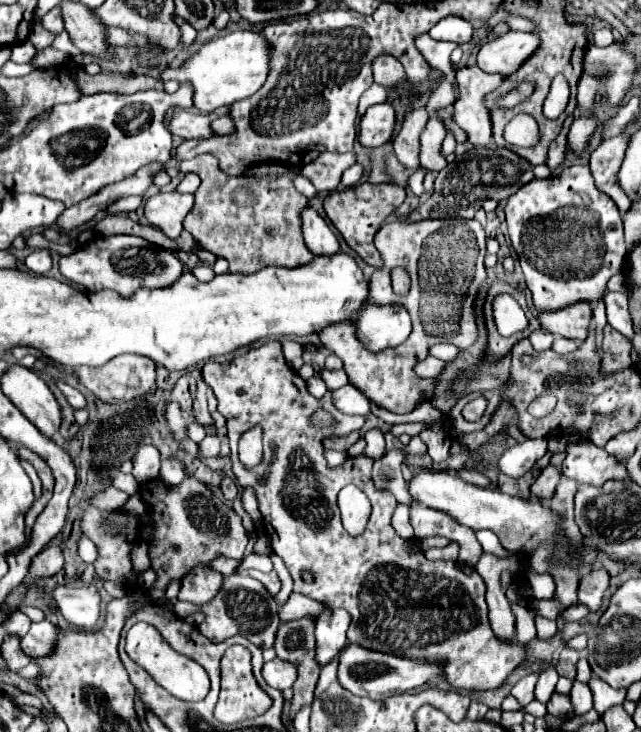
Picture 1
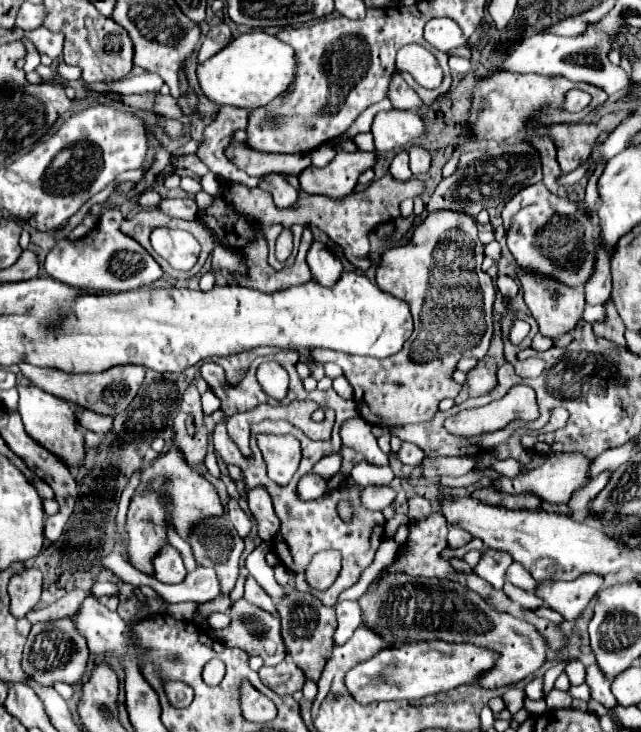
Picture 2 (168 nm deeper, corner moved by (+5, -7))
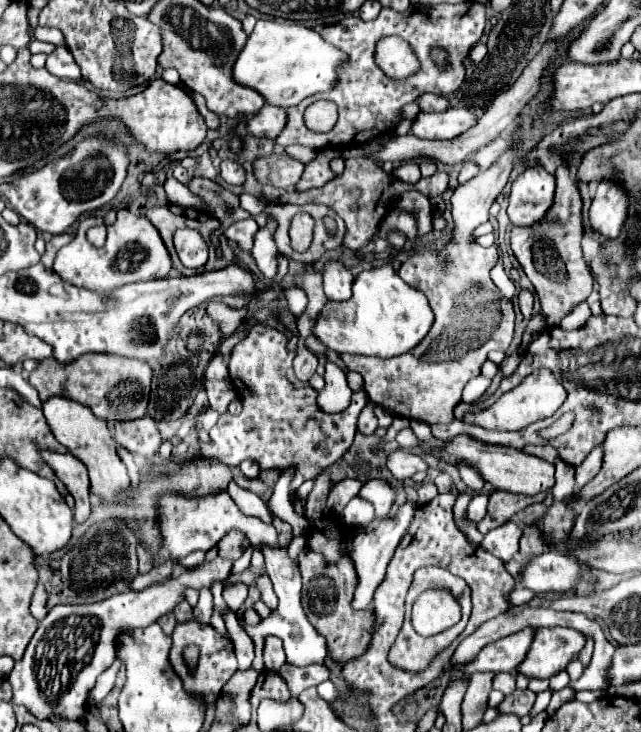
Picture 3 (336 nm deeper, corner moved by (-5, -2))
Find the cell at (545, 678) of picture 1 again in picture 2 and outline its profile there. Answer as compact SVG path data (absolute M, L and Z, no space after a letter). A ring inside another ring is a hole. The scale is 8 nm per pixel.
M534 679L534 681L530 681L528 685L526 685L526 695L528 695L528 699L544 699L544 683L542 683L542 679Z

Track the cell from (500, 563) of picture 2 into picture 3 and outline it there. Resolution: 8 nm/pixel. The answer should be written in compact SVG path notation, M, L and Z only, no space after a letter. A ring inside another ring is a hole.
M510 520L510 522L490 530L482 540L482 548L486 548L490 554L494 554L502 562L506 562L506 560L512 560L514 554L518 552L520 536L522 536L520 524Z

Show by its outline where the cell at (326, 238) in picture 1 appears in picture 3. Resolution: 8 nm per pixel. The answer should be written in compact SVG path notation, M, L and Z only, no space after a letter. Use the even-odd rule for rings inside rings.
M328 262L324 270L324 292L328 300L344 302L352 298L352 272L340 262Z

